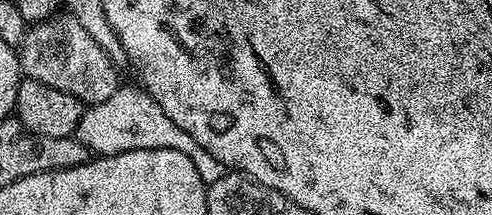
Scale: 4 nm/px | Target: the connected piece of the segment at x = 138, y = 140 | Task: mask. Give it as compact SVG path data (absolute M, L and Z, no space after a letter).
M121 85L110 97L106 97L106 101L85 106L74 138L82 141L82 145L96 157L117 155L134 149L178 149L178 153L186 153L186 157L194 161L194 169L198 169L198 177L202 177L206 185L226 174L222 161L218 161L218 157L210 157L210 153L206 153L206 149L202 149L202 145L198 145L198 141L186 133L186 129L178 129L178 125L166 117L162 105L158 105L158 101L154 101L154 97L150 97L138 85Z

